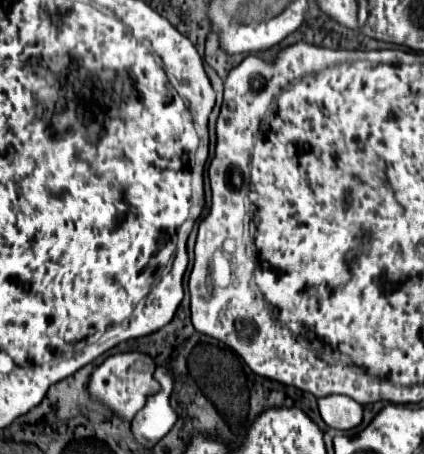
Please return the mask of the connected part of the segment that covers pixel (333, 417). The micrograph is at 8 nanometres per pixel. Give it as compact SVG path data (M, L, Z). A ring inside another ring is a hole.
M329 395L317 401L323 421L333 429L353 429L363 419L363 407L347 395Z

